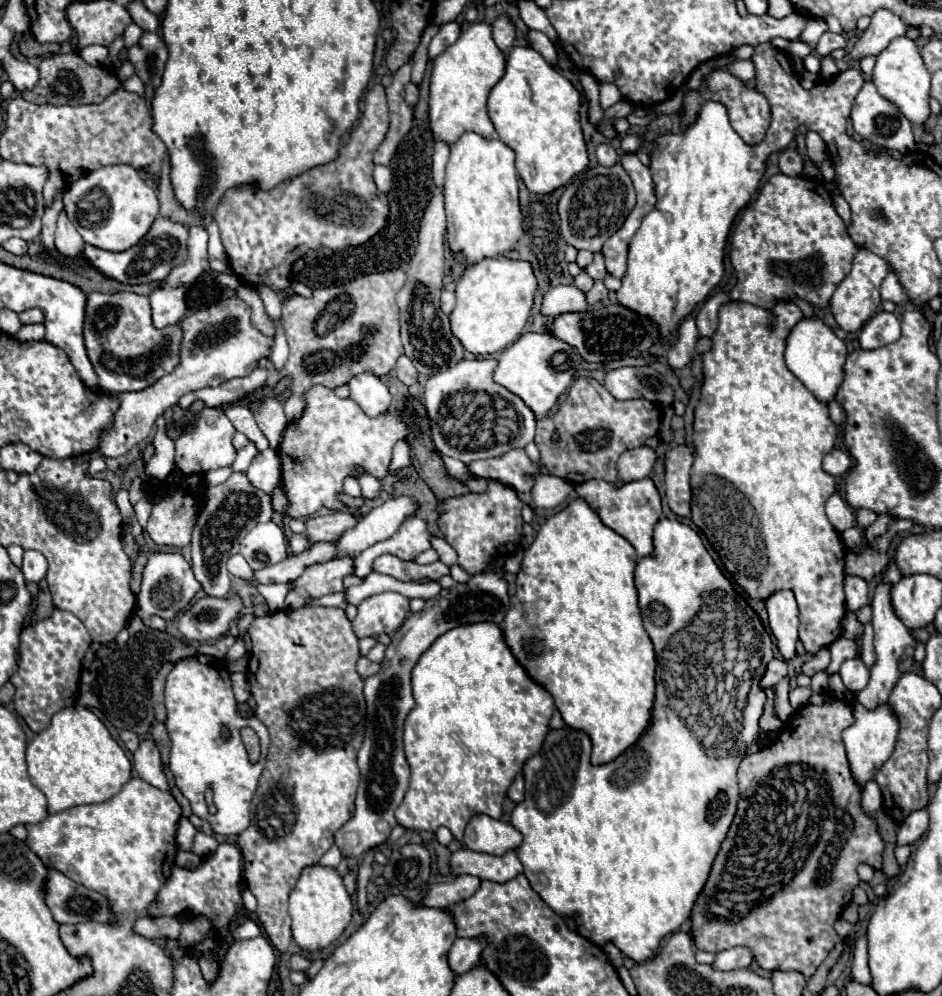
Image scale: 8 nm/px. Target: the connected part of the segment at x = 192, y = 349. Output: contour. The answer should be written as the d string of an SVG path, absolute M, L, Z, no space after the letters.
M238 297L224 299L208 309L200 309L190 317L180 321L182 343L180 343L180 363L172 373L160 377L154 385L132 391L132 393L110 393L118 399L118 411L112 417L112 425L102 431L98 441L98 453L102 457L120 457L130 451L136 443L144 441L156 421L168 407L176 405L178 399L190 391L216 387L228 379L246 377L260 359L268 359L272 355L274 337L264 335L252 323L252 309Z

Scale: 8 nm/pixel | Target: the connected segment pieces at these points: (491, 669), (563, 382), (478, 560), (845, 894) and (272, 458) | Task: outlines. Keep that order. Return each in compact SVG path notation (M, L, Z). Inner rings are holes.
M492 623L462 625L436 639L412 671L412 689L416 707L404 723L404 751L412 777L404 801L396 809L396 821L404 829L428 833L434 833L438 827L448 827L454 839L462 841L464 827L474 815L484 813L500 819L502 801L510 783L522 773L524 763L540 751L548 735L554 701L542 685L536 685L520 669L504 645L500 627Z
M526 333L500 353L494 381L518 395L532 409L536 419L544 419L558 403L558 397L574 383L580 363L576 351L570 345L564 345L564 341L556 341L550 333Z
M488 481L486 493L468 493L468 497L454 497L452 501L444 501L438 505L440 509L440 529L446 541L458 553L458 565L468 573L480 573L488 559L496 553L498 557L508 557L520 547L522 535L522 511L524 503L512 493L512 489L504 489L504 485L496 485L496 481Z
M832 697L832 701L822 705L804 705L784 723L770 745L740 761L738 813L690 917L698 949L718 953L746 945L754 951L762 969L796 971L812 977L832 947L842 941L832 923L840 917L842 907L852 901L852 891L858 887L856 869L860 863L866 863L880 871L884 853L878 823L860 805L862 789L850 773L842 743L842 731L852 721L852 707L842 699Z
M274 449L260 451L252 459L252 463L246 471L246 477L256 489L264 491L266 495L272 495L274 487L280 483L280 459L278 459L276 451Z

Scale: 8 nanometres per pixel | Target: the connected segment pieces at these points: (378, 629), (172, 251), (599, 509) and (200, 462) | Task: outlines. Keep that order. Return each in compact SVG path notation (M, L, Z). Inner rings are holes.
M392 591L378 593L378 595L364 599L358 605L358 617L352 621L352 629L354 629L356 637L378 637L382 633L390 635L404 623L408 613L410 613L410 599L408 597L404 597L400 593L392 593Z
M158 217L152 225L152 229L146 233L146 237L134 245L132 249L126 249L124 253L108 253L104 249L96 249L92 245L84 247L84 257L90 261L92 267L96 267L102 275L128 283L128 285L138 285L138 283L152 283L152 281L162 281L166 275L178 267L184 265L188 259L188 229L180 223L172 223L166 217ZM156 239L158 239L158 249L156 249Z
M592 479L592 481L576 485L576 493L582 501L586 501L590 505L590 509L594 509L598 513L600 521L606 527L610 527L612 531L616 531L618 535L622 535L626 541L632 543L638 557L652 553L652 549L654 549L652 547L652 529L662 515L660 493L658 493L656 485L652 483L652 479L640 479L640 481L622 483L622 485L612 485L602 479Z
M204 407L196 419L196 431L184 433L176 439L176 471L188 475L188 473L206 473L212 469L232 465L236 459L236 451L232 447L234 433L236 429L222 409Z

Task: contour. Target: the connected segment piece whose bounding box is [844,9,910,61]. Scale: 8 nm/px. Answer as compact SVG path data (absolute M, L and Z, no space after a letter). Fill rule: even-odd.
M880 9L872 15L870 27L862 33L862 37L856 41L854 49L844 59L850 61L850 59L860 59L864 55L878 55L882 49L888 47L888 43L892 39L906 35L908 29L910 29L910 25L902 17L894 15L888 9Z

